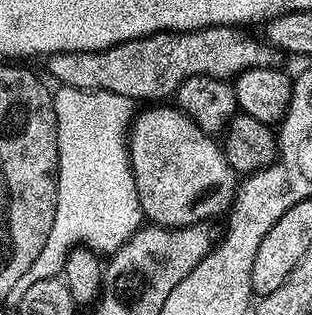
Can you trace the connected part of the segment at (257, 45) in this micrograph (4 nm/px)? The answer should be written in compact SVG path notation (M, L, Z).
M207 27L204 31L159 31L157 35L147 35L134 41L126 41L122 45L114 45L105 51L79 51L66 53L59 51L57 55L47 56L48 71L57 80L57 84L66 87L77 87L83 91L109 91L133 101L164 101L175 96L176 90L190 77L212 77L214 79L235 80L243 71L255 67L277 66L278 52L269 47L267 42L256 39L243 39L240 33L227 27Z

